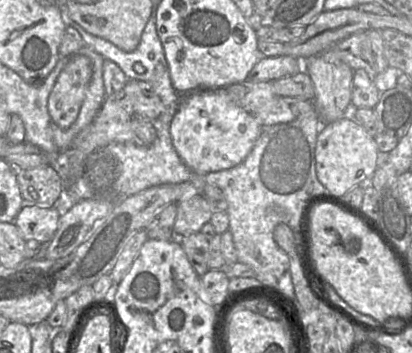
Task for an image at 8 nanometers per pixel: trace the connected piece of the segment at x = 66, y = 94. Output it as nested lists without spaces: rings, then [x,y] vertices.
[[[74,55],[58,75],[49,94],[47,107],[51,121],[62,129],[76,121],[93,74],[88,56]]]

